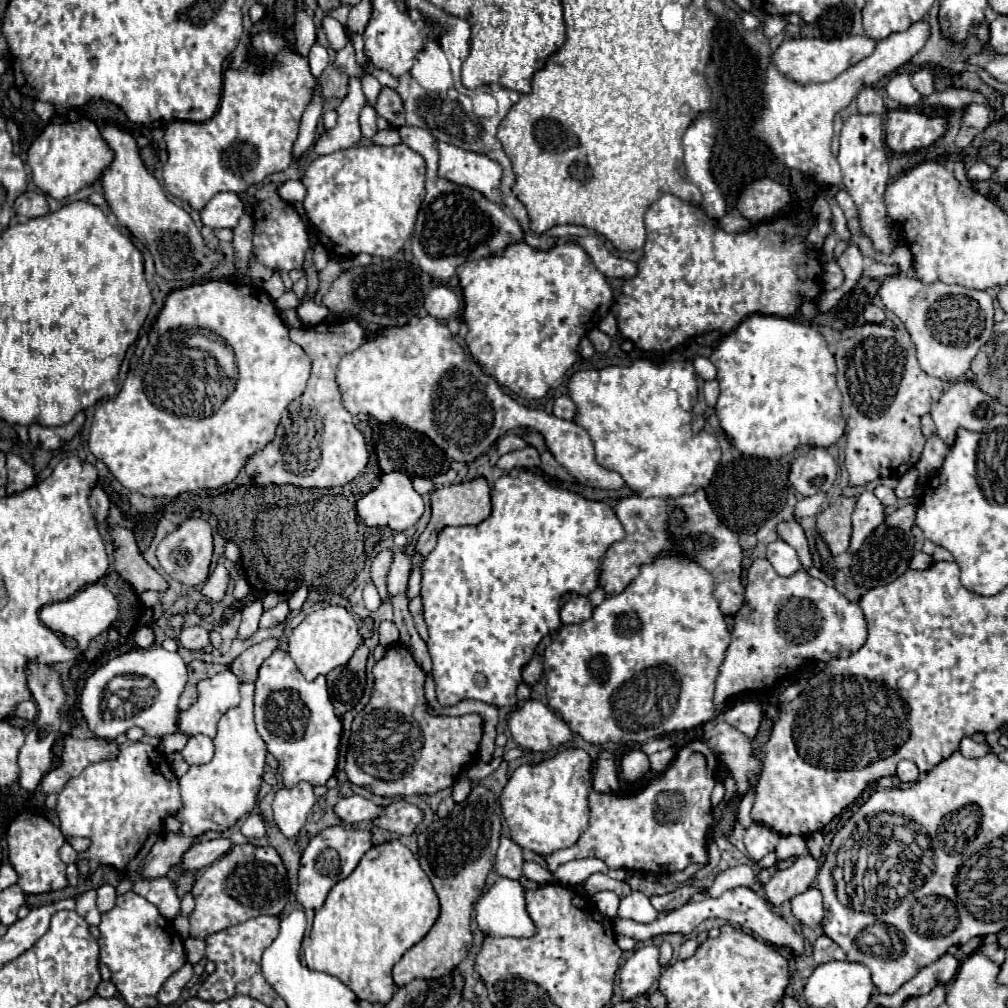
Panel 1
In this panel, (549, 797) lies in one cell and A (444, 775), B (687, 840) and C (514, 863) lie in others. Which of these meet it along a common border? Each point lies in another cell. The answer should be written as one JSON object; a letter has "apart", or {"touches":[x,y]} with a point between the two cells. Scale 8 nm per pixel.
{"A":"apart","B":{"touches":[581,834]},"C":{"touches":[516,843]}}

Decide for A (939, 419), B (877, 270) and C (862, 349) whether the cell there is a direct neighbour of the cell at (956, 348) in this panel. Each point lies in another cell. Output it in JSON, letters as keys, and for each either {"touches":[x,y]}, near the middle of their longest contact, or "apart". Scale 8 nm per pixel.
{"A":{"touches":[956,381]},"B":{"touches":[888,275]},"C":{"touches":[917,358]}}

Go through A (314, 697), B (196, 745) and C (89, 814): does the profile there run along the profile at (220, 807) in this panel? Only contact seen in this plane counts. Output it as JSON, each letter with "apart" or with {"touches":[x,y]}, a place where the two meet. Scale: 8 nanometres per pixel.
{"A":{"touches":[254,721]},"B":{"touches":[210,759]},"C":{"touches":[180,797]}}

